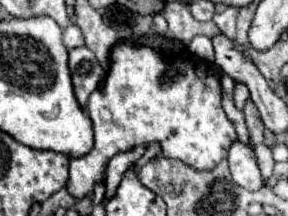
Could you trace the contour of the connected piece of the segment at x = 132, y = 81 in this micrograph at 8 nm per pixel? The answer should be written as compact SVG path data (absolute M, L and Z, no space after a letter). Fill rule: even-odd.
M117 44L111 52L111 68L103 80L103 86L95 90L87 104L87 114L91 122L95 124L95 146L93 150L83 158L71 158L69 168L69 192L79 200L93 192L93 186L97 180L105 178L107 162L119 154L127 152L135 146L149 146L151 142L161 142L163 150L159 156L169 156L183 160L185 164L197 168L197 170L211 170L217 162L221 162L227 156L229 146L237 140L233 122L227 120L223 108L221 108L221 82L217 76L209 72L209 64L201 62L199 58L177 58L173 62L165 60L159 52L147 46L131 46L131 44ZM169 66L175 66L175 74L169 82L165 82L161 76L169 70Z

